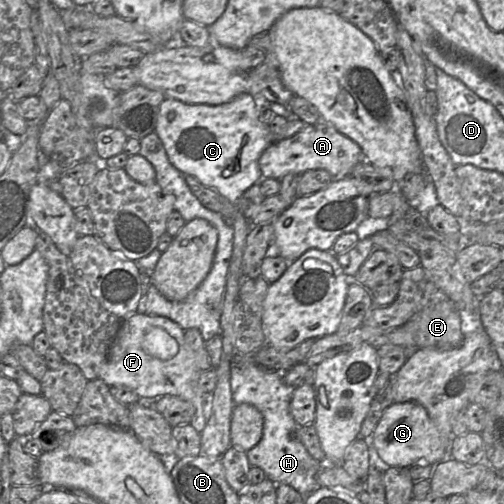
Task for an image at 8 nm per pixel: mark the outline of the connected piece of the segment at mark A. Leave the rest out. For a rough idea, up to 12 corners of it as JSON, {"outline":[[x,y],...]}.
{"outline":[[306,124],[269,145],[262,179],[327,170],[349,177],[360,147],[332,125]]}

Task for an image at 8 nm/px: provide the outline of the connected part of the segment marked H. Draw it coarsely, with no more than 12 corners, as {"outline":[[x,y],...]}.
{"outline":[[235,354],[235,405],[263,415],[246,452],[275,484],[306,499],[322,463],[298,438],[285,372]]}

